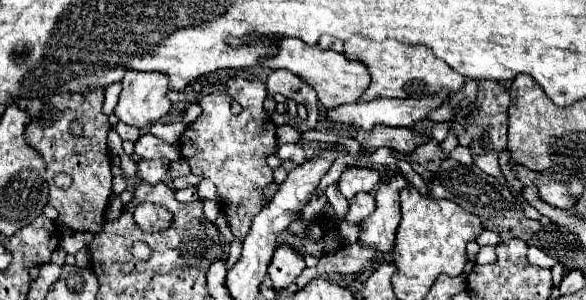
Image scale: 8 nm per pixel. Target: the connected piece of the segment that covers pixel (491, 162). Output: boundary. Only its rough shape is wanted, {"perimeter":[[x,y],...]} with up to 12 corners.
{"perimeter":[[498,153],[473,155],[473,161],[481,170],[507,185],[500,169]]}

